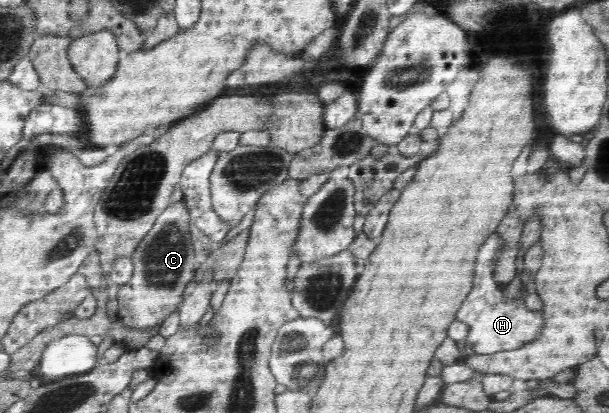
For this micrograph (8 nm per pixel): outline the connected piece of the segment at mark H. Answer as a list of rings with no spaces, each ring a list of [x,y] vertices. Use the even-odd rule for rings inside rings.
[[[496,233],[490,239],[486,239],[486,243],[480,247],[478,259],[476,259],[474,287],[456,315],[458,321],[468,326],[469,332],[465,337],[465,343],[472,345],[472,351],[477,355],[493,355],[519,349],[530,341],[534,341],[540,335],[545,323],[542,319],[542,311],[529,311],[524,301],[517,297],[506,299],[503,293],[506,286],[499,285],[494,280],[494,267],[502,247],[504,247],[502,237]]]

